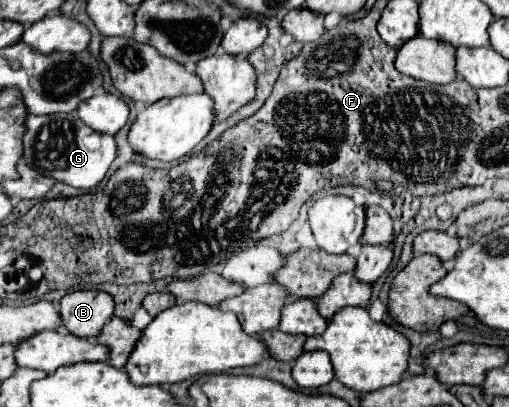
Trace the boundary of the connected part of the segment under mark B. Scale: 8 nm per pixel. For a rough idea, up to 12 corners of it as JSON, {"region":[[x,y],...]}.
{"region":[[103,290],[61,298],[63,326],[81,338],[101,334],[115,300]]}

